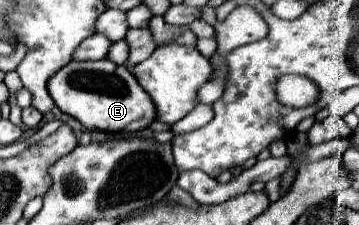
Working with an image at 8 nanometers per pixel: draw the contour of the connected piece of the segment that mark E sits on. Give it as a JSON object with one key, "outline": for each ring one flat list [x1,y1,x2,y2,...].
{"outline":[[108,58,66,64,48,82,48,92,62,112,80,120,88,130,138,132,148,128,156,118,156,106,134,74,128,72,126,66,108,62]]}

